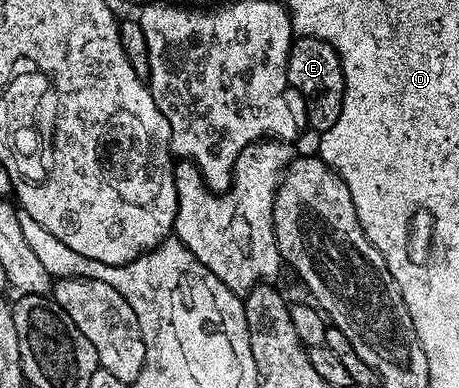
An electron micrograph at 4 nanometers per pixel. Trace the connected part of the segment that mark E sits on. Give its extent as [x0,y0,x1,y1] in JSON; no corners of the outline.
[288,37,344,134]

